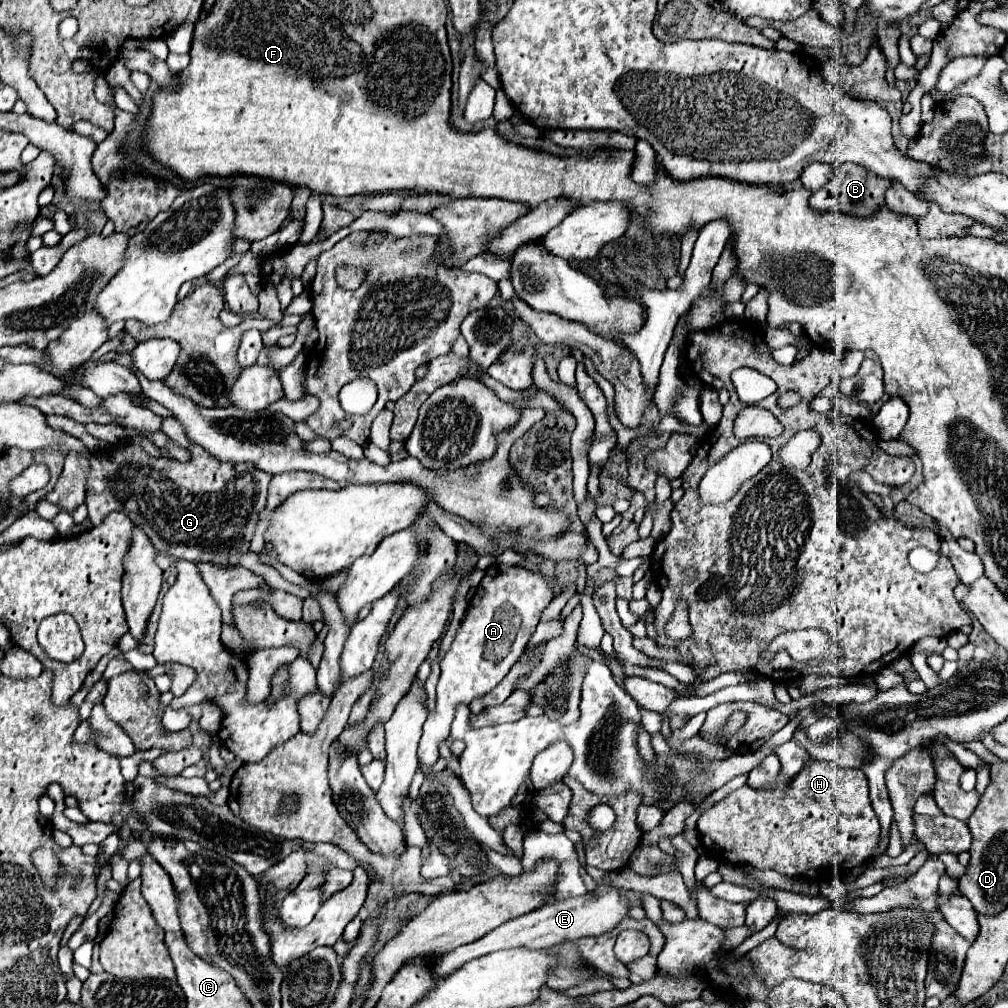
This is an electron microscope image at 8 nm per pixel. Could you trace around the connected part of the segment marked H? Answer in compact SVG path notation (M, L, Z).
M809 761L801 773L795 775L791 787L781 793L781 791L767 791L767 793L759 793L759 791L753 791L753 789L737 789L733 793L729 793L729 797L725 797L723 801L719 801L715 807L711 807L709 811L705 811L699 821L697 821L697 831L699 831L699 837L701 837L701 843L705 845L705 849L727 861L727 863L735 863L735 865L741 865L741 863L749 863L757 869L775 869L787 877L805 877L807 871L809 875L819 875L819 873L825 873L825 871L833 871L833 877L845 877L853 867L859 867L863 861L867 861L873 853L875 853L875 847L879 845L879 819L877 815L873 813L873 807L871 807L871 799L869 799L869 785L867 778L863 775L863 771L857 771L857 769L843 769L843 767L837 767L835 763L831 761Z

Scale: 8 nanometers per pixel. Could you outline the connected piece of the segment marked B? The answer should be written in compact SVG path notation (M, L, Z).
M843 163L843 165L835 165L833 179L821 191L811 195L809 205L811 205L811 209L815 209L819 213L827 213L827 211L831 211L831 195L833 195L833 209L835 211L867 219L867 217L875 215L877 211L881 211L881 207L885 205L883 195L887 193L887 187L891 187L889 179L871 175L871 171L867 171L865 167L859 167L857 163Z

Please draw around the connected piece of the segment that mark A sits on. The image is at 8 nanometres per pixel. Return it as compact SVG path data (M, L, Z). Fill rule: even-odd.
M497 567L485 571L483 581L473 595L467 615L457 629L457 637L441 661L441 677L437 683L437 701L429 713L421 743L418 746L420 763L433 766L439 759L439 747L449 739L451 723L457 705L469 705L473 699L487 695L499 685L507 671L521 657L527 641L535 633L541 611L549 605L551 591L543 575L535 575L525 567Z

